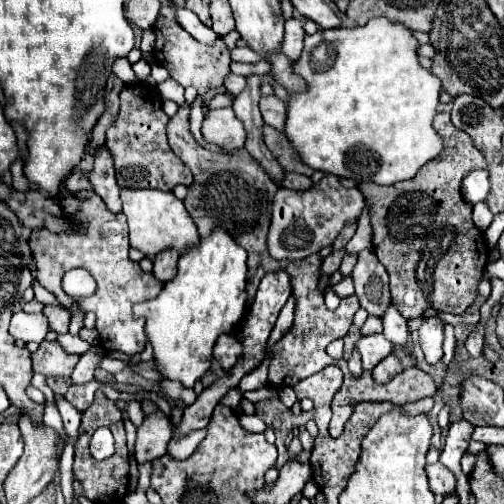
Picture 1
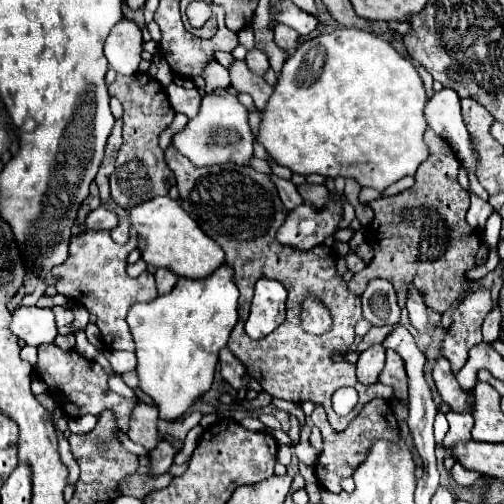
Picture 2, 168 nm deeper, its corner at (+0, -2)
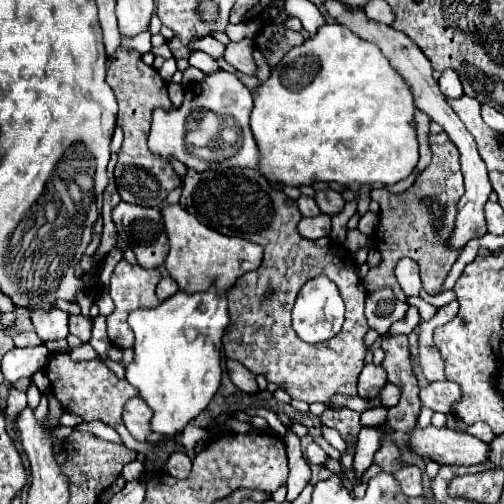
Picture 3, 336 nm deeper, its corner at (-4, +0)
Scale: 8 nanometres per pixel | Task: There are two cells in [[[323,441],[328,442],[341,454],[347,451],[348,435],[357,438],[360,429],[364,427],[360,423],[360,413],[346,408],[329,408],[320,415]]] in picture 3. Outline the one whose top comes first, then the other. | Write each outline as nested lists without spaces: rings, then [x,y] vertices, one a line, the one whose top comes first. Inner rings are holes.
[[[329,408],[320,415],[324,426],[336,429],[340,435],[349,439],[348,435],[357,438],[360,429],[364,427],[360,423],[360,413],[346,408]]]
[[[323,425],[321,439],[332,445],[338,453],[346,453],[347,439],[343,438],[339,432],[336,432],[336,429],[332,429]]]

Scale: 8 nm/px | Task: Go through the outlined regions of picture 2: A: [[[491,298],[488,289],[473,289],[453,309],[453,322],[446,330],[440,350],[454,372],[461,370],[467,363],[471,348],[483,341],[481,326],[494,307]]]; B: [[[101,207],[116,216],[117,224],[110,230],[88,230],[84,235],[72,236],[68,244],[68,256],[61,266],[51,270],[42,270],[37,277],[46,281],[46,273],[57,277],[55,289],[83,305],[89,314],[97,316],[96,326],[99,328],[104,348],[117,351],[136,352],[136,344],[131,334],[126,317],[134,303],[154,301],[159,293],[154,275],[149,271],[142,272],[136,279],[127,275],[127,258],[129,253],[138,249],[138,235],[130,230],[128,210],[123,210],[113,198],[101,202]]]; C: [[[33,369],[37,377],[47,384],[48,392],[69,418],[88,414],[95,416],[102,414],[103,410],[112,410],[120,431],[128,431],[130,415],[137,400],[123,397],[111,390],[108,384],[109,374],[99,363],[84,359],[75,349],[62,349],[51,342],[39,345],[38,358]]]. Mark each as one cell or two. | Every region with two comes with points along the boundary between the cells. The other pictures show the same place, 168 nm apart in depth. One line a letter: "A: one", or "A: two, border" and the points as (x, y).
A: one
B: two, border (110, 230), (110, 235), (120, 243), (127, 239), (130, 230)
C: one

